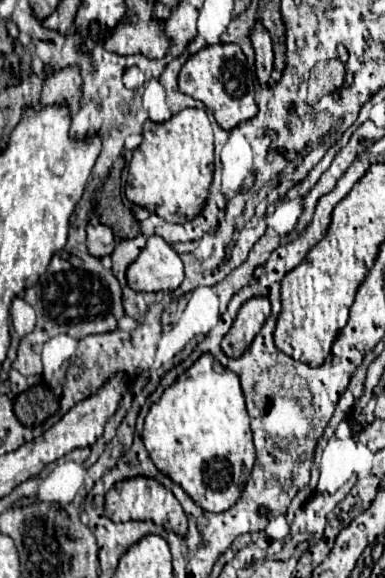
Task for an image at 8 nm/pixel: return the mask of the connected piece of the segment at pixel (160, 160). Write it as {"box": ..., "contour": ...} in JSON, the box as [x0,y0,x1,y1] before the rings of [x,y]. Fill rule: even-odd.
{"box":[127,107,213,223],"contour":[[[189,107],[163,123],[145,121],[143,141],[133,151],[133,159],[129,163],[129,175],[127,175],[129,201],[149,209],[151,213],[157,213],[169,223],[185,223],[191,221],[203,209],[205,199],[209,195],[211,177],[213,177],[213,131],[205,109]]]}

